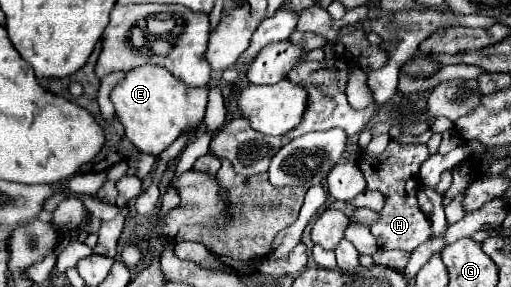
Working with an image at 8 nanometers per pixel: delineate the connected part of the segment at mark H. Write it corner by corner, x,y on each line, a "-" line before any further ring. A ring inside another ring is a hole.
390,142
390,146
376,158
364,154
364,148
358,148
354,152
358,158
358,168
362,170
366,178
366,190
378,190
384,196
384,208
378,212
378,220
370,226
378,248
382,250
404,250
412,252
422,242
430,238
430,220
424,216
424,212
418,206
416,192
420,188
420,166
424,160
430,158
430,152
426,144
400,144

